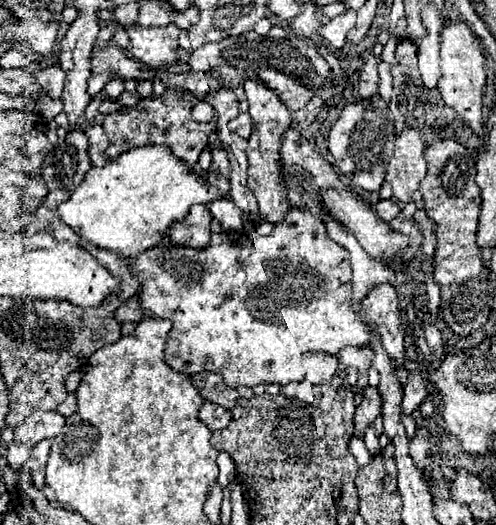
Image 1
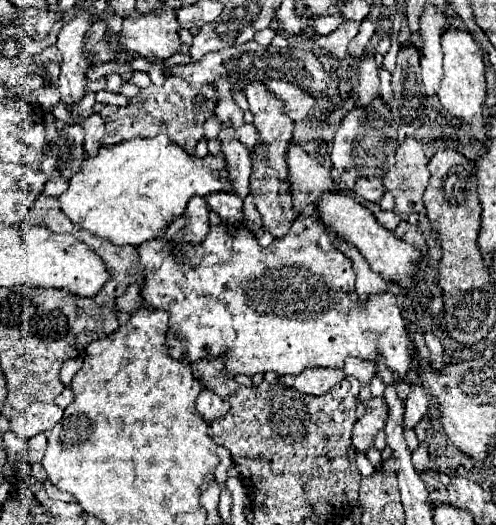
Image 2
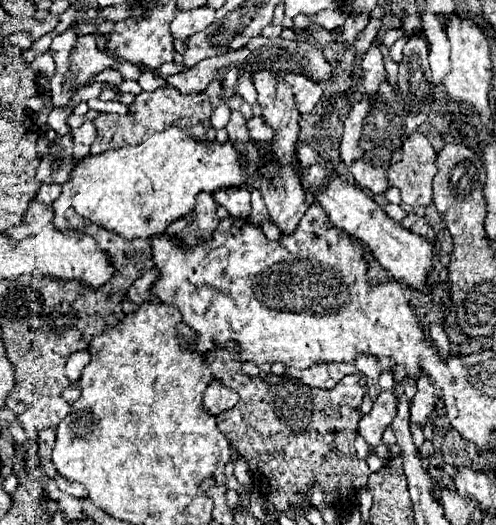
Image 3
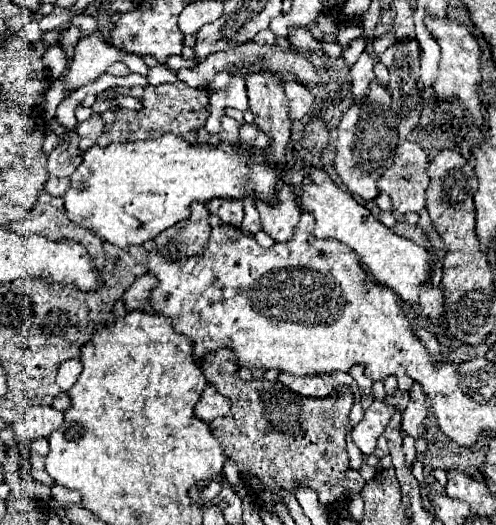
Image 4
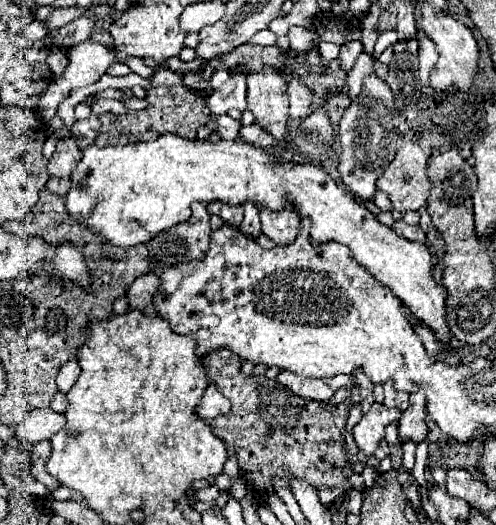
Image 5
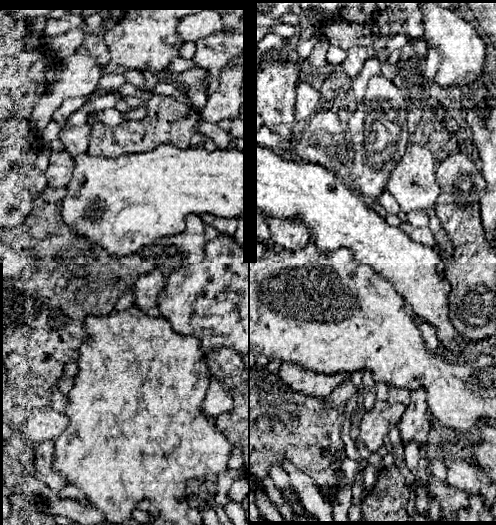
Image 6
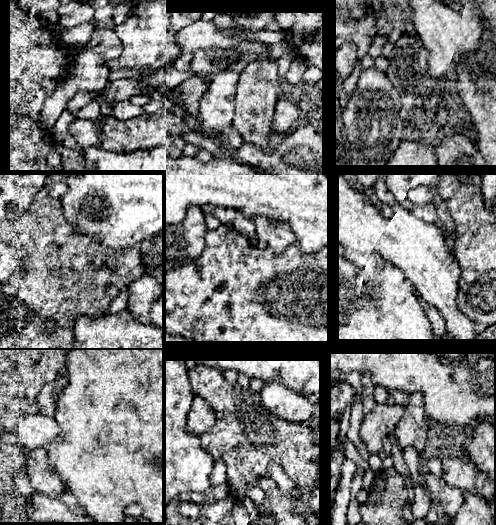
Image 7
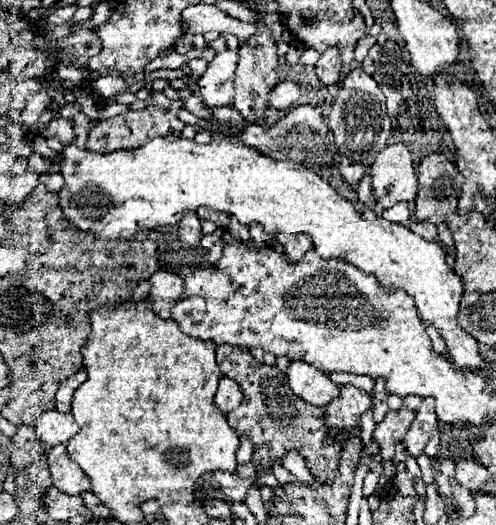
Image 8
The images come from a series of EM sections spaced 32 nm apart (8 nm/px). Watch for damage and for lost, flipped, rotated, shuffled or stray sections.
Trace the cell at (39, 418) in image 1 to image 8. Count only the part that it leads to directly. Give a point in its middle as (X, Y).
(55, 428)

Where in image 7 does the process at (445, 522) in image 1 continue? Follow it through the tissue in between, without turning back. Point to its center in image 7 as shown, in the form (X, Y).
(450, 499)

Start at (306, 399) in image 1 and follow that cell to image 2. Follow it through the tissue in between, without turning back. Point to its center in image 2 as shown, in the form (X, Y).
(318, 383)

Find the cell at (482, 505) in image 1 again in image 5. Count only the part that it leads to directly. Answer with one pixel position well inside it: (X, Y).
(460, 482)

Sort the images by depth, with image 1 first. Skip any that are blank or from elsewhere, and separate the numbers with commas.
1, 2, 3, 4, 5, 6, 7, 8

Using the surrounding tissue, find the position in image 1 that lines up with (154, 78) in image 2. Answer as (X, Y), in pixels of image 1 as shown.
(156, 88)

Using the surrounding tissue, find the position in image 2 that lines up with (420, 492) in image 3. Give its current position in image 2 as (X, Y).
(412, 499)

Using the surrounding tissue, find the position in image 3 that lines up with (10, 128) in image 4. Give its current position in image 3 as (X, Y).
(2, 135)

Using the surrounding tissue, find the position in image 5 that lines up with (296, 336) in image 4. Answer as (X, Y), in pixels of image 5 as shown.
(296, 336)

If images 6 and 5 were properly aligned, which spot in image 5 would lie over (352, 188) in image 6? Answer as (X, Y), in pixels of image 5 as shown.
(343, 185)

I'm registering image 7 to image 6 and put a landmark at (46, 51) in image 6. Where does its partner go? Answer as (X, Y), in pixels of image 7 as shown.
(58, 43)

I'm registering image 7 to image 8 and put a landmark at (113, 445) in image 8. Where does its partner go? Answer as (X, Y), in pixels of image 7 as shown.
(94, 450)

